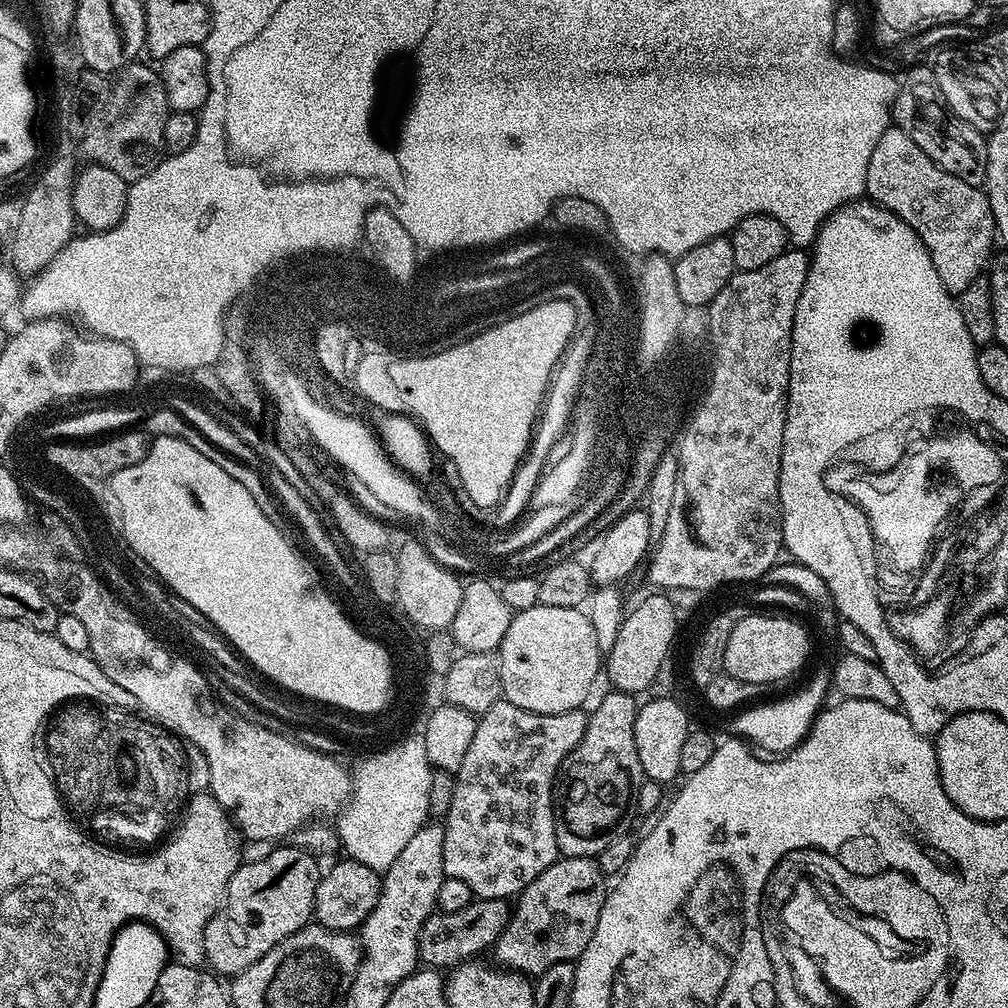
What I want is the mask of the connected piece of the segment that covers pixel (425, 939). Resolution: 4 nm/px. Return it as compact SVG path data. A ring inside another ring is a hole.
M473 899L466 910L458 910L454 914L436 910L426 918L422 930L418 934L418 952L420 964L431 966L436 970L451 970L457 964L463 964L479 957L493 947L496 939L506 930L508 919L512 916L512 908L508 900Z

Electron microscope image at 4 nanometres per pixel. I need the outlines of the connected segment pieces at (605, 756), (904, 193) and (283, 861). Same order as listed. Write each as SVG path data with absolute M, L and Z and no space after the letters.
M608 690L608 693L601 698L596 704L596 709L591 709L588 725L586 726L586 734L582 734L582 742L578 742L578 746L574 746L574 750L560 766L560 771L557 775L555 785L552 790L552 809L556 815L556 837L558 838L558 846L560 847L560 856L587 856L589 858L599 857L602 850L606 850L606 846L610 846L610 842L614 842L614 838L621 835L625 831L624 823L628 820L628 808L634 804L634 790L639 788L642 781L645 779L644 771L642 770L642 762L638 762L638 750L634 742L634 722L636 721L636 709L638 700L635 695L626 692Z
M889 126L878 138L874 154L870 154L864 190L867 199L898 214L922 238L922 246L926 246L930 262L934 262L934 270L938 270L938 278L948 292L958 294L970 282L981 279L994 252L992 243L998 240L992 204L983 187L975 188L962 178L954 178L935 164L903 128Z
M276 846L260 862L241 863L204 931L204 959L217 977L234 978L274 950L278 942L308 927L314 916L314 894L322 875L316 861L313 853L300 847Z

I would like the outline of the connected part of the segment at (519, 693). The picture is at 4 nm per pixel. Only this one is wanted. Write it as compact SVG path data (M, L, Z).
M538 603L513 615L510 630L506 630L506 638L502 638L498 649L498 663L503 699L514 706L522 706L522 710L538 714L562 714L581 707L585 703L583 700L591 694L592 683L596 675L600 676L602 672L602 653L598 646L598 634L594 634L587 611Z

